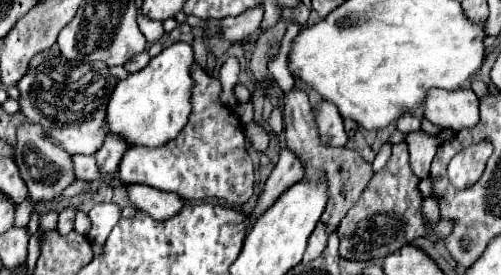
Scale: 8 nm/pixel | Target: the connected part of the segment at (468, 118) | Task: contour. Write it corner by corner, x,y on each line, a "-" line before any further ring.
430,89
424,101
424,117
440,129
460,131
478,123
478,105
472,89
456,89
454,93

